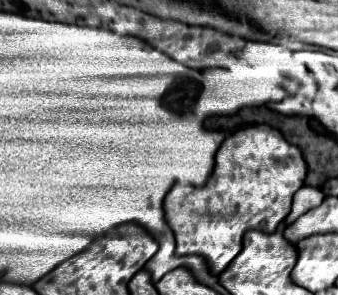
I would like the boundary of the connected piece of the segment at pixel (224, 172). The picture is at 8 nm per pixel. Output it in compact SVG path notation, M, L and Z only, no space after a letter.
M265 124L247 126L227 136L221 148L217 150L215 170L203 188L193 188L193 186L185 188L185 184L175 184L165 196L163 210L165 210L167 222L171 218L171 230L175 232L175 240L177 240L175 254L203 256L211 274L219 276L227 268L227 264L239 254L241 238L247 230L259 230L263 226L263 232L273 234L279 228L279 224L285 220L285 216L291 210L293 194L305 182L305 174L307 174L307 164L299 148L291 146L283 138L283 134L271 126L265 126Z

